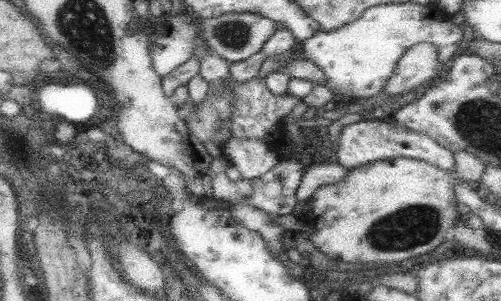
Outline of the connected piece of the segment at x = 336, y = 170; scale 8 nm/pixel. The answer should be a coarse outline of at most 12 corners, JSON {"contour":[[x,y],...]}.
{"contour":[[313,157],[295,189],[297,201],[315,188],[337,184],[347,169]]}

